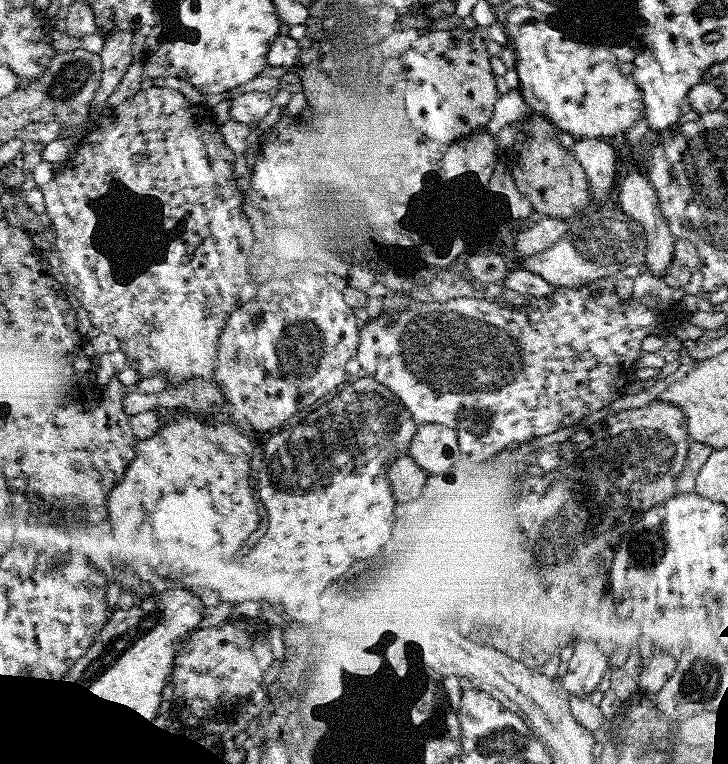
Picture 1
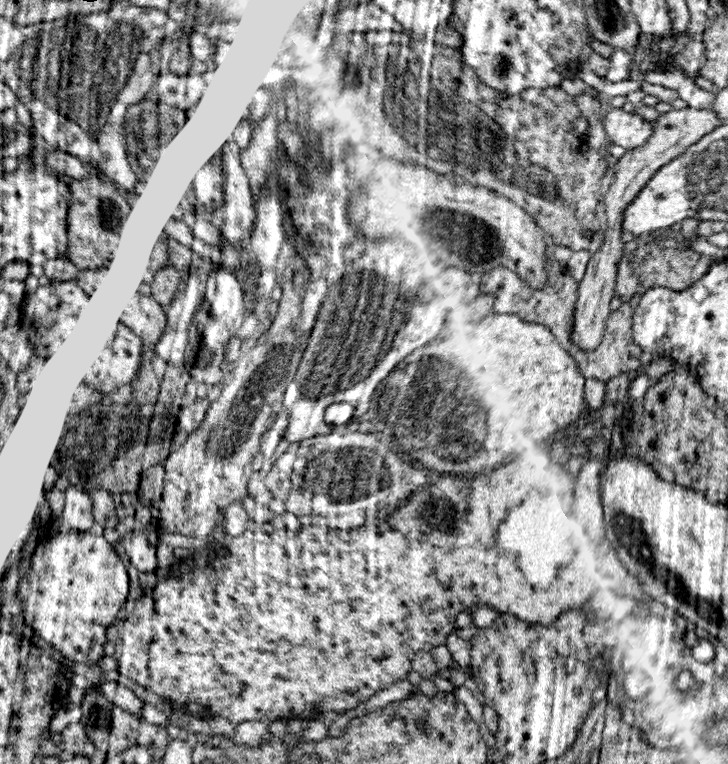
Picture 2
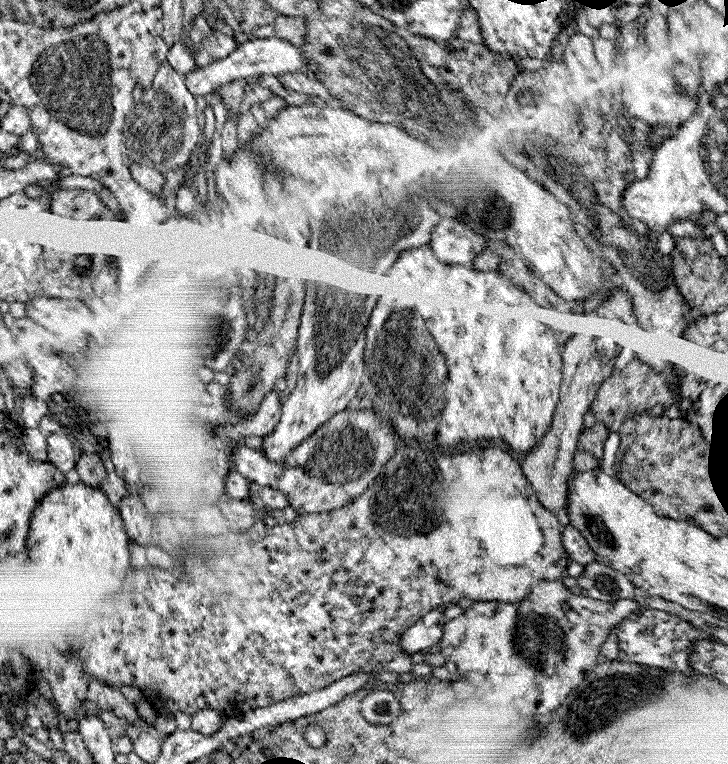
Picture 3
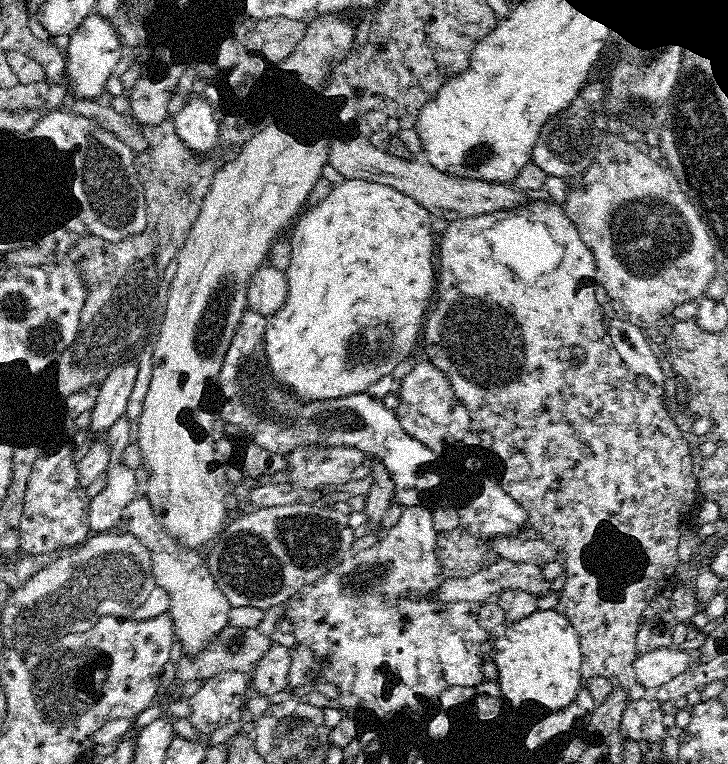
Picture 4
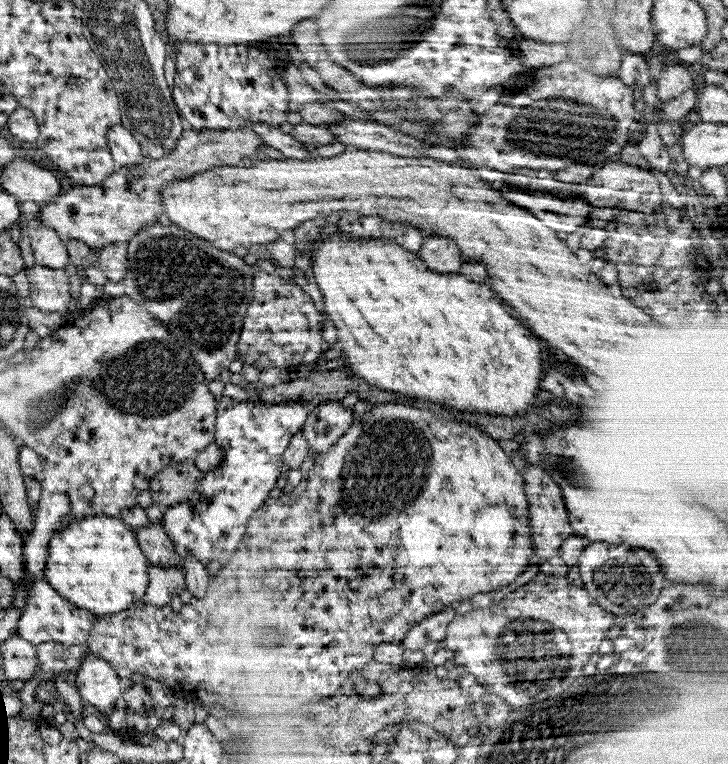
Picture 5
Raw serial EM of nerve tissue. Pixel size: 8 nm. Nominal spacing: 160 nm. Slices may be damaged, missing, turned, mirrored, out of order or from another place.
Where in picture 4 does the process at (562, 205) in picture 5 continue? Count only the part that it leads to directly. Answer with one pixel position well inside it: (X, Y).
(194, 125)

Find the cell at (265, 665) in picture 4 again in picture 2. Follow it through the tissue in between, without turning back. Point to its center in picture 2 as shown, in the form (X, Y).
(146, 317)

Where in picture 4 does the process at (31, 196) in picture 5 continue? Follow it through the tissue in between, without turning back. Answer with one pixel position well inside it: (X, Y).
(152, 747)

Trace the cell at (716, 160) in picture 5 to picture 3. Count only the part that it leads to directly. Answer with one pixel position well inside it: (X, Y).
(653, 96)

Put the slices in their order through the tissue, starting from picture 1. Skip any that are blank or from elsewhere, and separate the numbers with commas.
1, 2, 3, 4, 5

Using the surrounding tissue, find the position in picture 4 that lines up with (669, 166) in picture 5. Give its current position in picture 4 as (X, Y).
(119, 63)

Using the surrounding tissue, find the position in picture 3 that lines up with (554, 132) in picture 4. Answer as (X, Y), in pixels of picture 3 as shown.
(617, 575)

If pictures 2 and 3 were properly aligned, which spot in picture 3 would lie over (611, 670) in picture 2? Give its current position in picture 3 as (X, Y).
(602, 632)

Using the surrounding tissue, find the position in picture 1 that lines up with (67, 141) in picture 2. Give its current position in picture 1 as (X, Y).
(634, 148)

